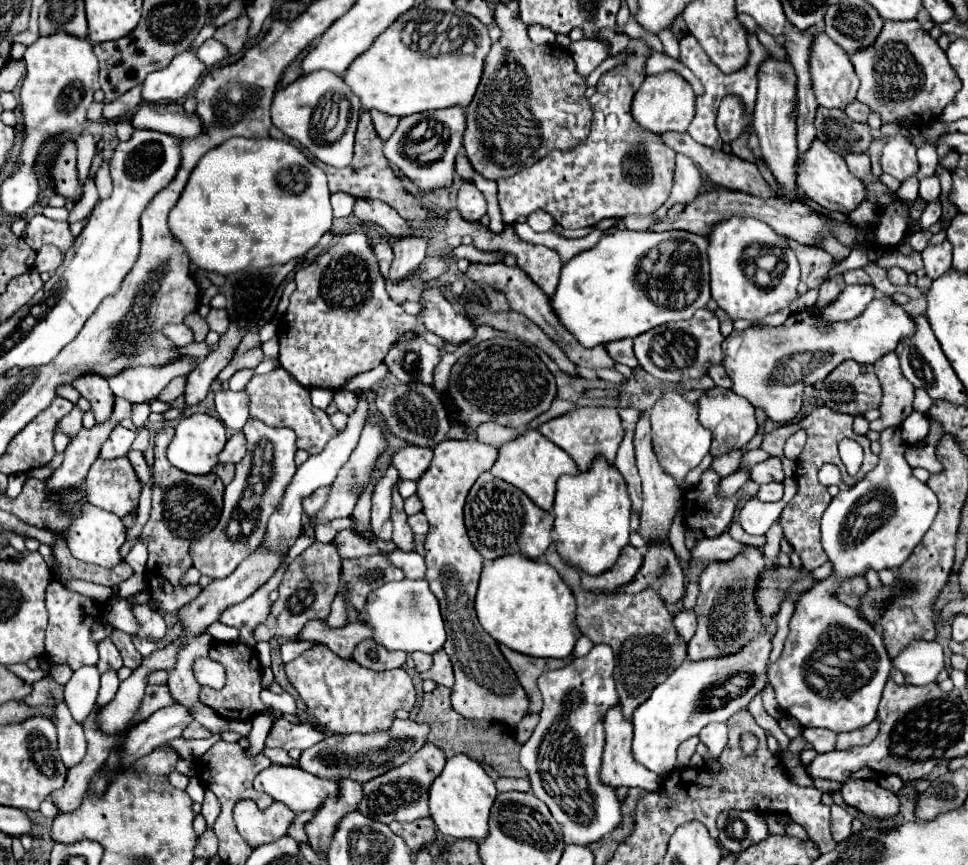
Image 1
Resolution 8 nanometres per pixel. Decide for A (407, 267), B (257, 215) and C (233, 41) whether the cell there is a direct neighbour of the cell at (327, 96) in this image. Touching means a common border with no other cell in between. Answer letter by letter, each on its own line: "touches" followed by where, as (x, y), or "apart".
A: apart
B: touches (310, 156)
C: apart

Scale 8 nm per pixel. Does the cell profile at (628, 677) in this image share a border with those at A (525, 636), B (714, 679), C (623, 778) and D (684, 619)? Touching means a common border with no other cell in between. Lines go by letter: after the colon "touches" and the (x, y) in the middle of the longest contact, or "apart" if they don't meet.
A: touches (575, 613)
B: touches (656, 686)
C: touches (623, 713)
D: touches (677, 631)

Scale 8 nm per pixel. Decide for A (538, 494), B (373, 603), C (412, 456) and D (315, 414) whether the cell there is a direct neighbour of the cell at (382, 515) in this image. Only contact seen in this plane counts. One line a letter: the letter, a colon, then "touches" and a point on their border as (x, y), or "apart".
A: apart
B: apart
C: touches (396, 470)
D: apart

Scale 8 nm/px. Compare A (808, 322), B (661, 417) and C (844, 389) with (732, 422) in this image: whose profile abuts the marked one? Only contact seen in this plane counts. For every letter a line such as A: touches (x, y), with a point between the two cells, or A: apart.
A: touches (743, 397)
B: touches (704, 427)
C: apart

